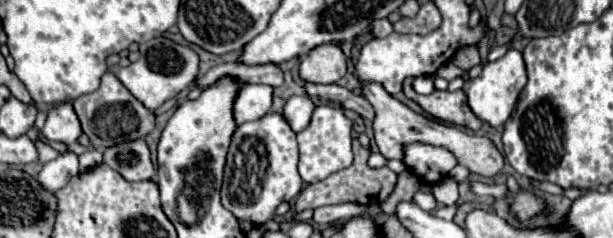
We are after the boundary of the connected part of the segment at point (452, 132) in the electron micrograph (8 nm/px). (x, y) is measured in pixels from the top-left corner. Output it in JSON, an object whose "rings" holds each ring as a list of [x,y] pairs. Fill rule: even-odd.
{"rings":[[[362,84],[362,90],[364,90],[368,102],[372,104],[374,112],[376,112],[376,116],[374,116],[374,138],[376,138],[376,144],[378,144],[380,154],[384,158],[402,160],[404,158],[404,146],[412,144],[412,142],[422,142],[422,144],[442,146],[442,148],[450,150],[454,154],[456,162],[460,166],[468,168],[470,174],[478,174],[478,176],[490,178],[490,176],[496,176],[502,170],[504,156],[496,150],[492,140],[488,140],[486,136],[466,134],[466,132],[462,132],[456,126],[448,126],[448,124],[442,124],[438,120],[426,118],[426,116],[410,110],[400,100],[392,98],[380,84]]]}

